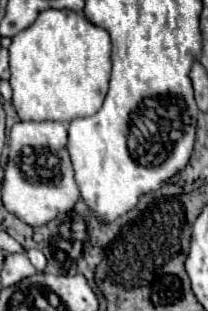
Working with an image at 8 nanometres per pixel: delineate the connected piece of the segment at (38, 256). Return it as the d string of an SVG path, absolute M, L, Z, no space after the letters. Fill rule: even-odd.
M29 249L29 251L27 251L27 257L31 259L33 267L35 267L39 273L43 273L43 271L45 271L47 261L45 261L45 255L43 255L39 249Z

